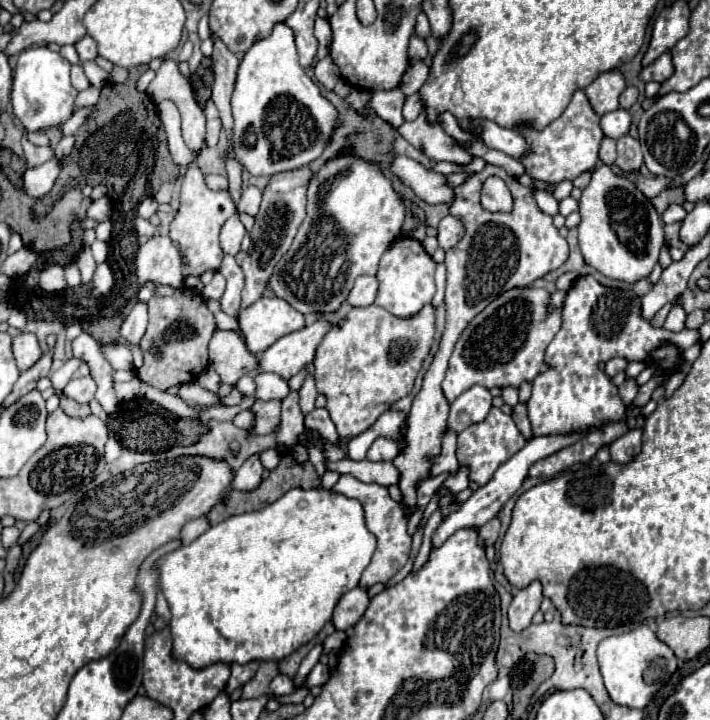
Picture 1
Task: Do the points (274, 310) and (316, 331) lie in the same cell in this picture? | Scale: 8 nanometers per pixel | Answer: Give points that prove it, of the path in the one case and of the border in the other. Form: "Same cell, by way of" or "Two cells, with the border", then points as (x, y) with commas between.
Two cells, with the border (258, 356), (267, 351), (276, 340), (293, 331), (298, 331), (306, 325)

